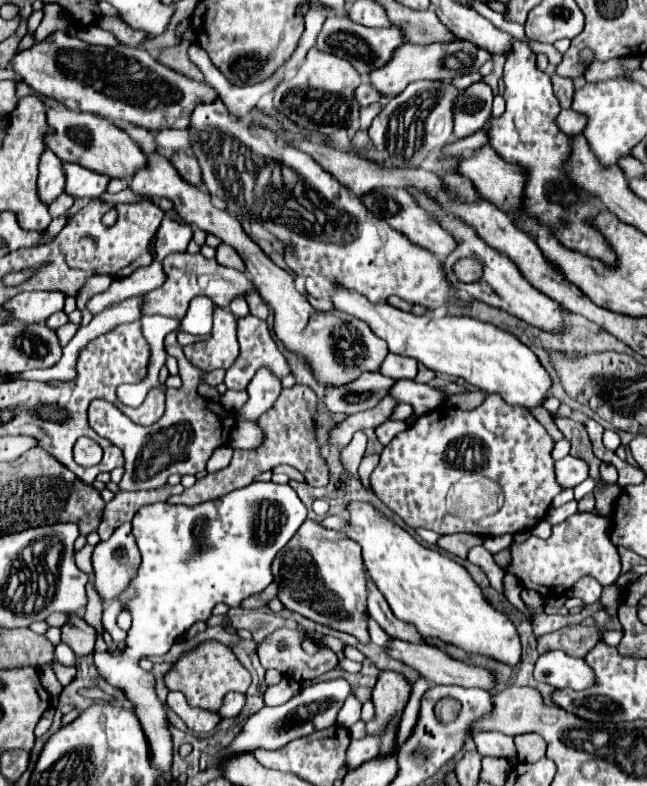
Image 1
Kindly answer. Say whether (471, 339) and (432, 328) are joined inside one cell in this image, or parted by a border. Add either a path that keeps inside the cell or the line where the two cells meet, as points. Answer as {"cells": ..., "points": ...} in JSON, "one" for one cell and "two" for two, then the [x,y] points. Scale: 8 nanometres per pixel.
{"cells":"one","points":[[466,345]]}

